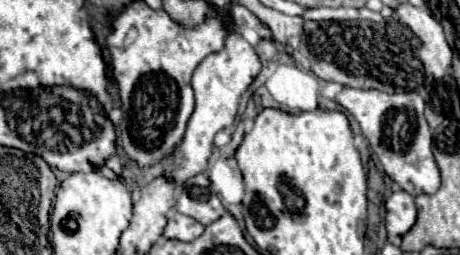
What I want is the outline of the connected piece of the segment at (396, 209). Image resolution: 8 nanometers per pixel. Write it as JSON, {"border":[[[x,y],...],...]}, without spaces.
{"border":[[[395,190],[389,196],[389,200],[385,202],[385,208],[387,208],[385,224],[387,224],[389,236],[407,234],[411,230],[411,226],[415,224],[415,218],[417,218],[413,196],[403,192],[403,190]]]}

